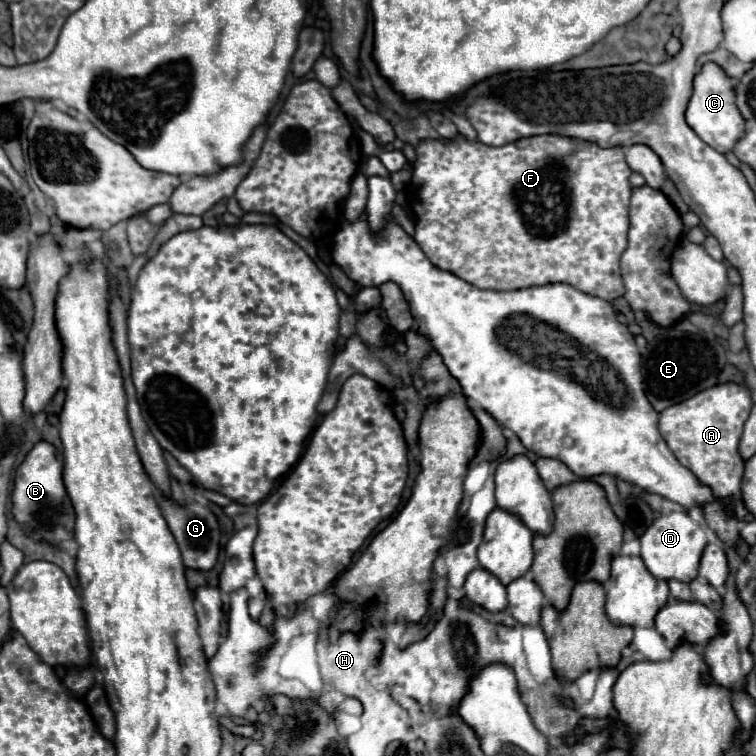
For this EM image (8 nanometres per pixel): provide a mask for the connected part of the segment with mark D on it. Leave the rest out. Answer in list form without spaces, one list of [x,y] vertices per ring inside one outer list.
[[[701,509],[688,513],[669,512],[665,516],[659,516],[641,536],[641,558],[655,578],[681,580],[689,584],[697,578],[699,560],[705,544],[716,539],[717,536],[708,528]]]

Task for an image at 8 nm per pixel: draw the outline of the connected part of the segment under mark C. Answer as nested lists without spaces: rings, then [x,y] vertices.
[[[707,62],[703,70],[695,76],[693,96],[689,100],[685,118],[687,118],[687,124],[695,130],[695,134],[717,152],[729,152],[733,148],[733,140],[737,140],[737,136],[741,136],[741,132],[745,130],[743,128],[745,122],[741,120],[741,114],[737,112],[737,106],[735,106],[733,82],[717,64]]]

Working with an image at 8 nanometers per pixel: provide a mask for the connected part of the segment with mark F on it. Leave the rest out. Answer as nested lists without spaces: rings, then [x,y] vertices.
[[[457,134],[447,144],[443,140],[421,140],[415,146],[417,158],[411,164],[413,174],[405,188],[407,204],[415,218],[415,240],[425,252],[425,256],[441,270],[447,270],[455,274],[457,278],[473,284],[481,290],[521,290],[531,286],[545,286],[545,284],[571,284],[577,290],[603,298],[603,300],[615,300],[625,292],[621,272],[619,272],[619,258],[627,248],[627,230],[629,230],[629,198],[631,198],[631,168],[625,162],[625,150],[621,146],[613,148],[599,148],[593,142],[581,140],[581,138],[567,138],[557,134],[543,134],[543,136],[529,136],[515,142],[509,142],[505,146],[487,146],[479,140],[467,140],[463,134]]]

